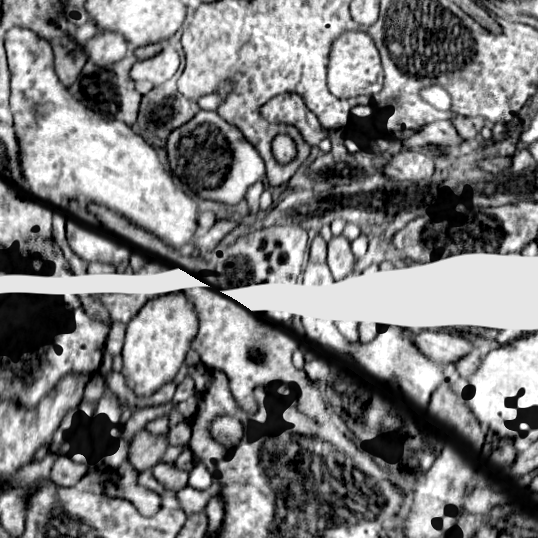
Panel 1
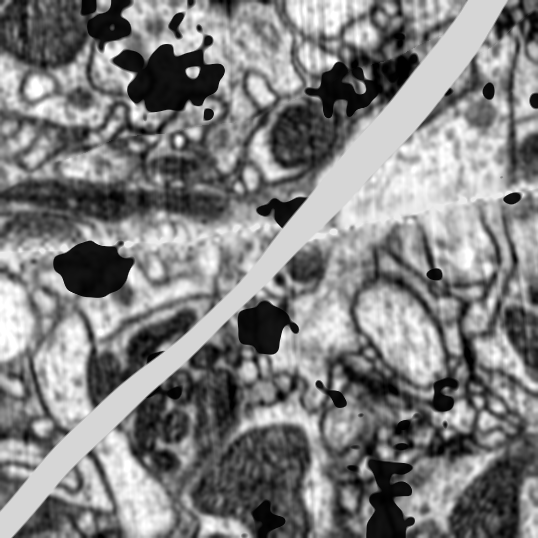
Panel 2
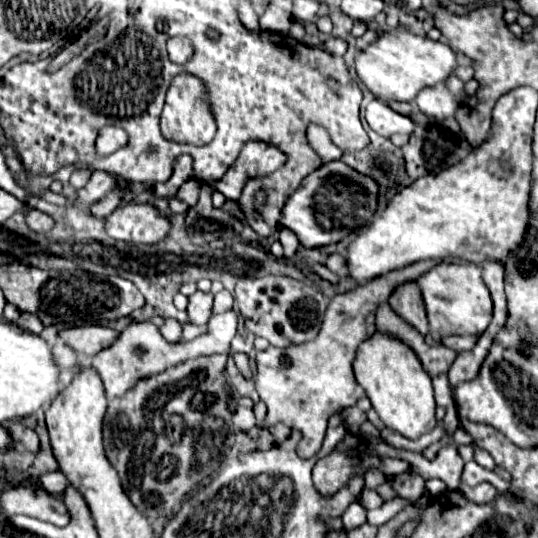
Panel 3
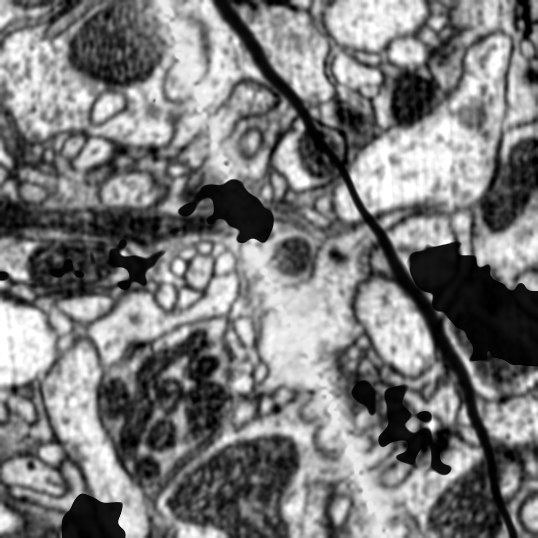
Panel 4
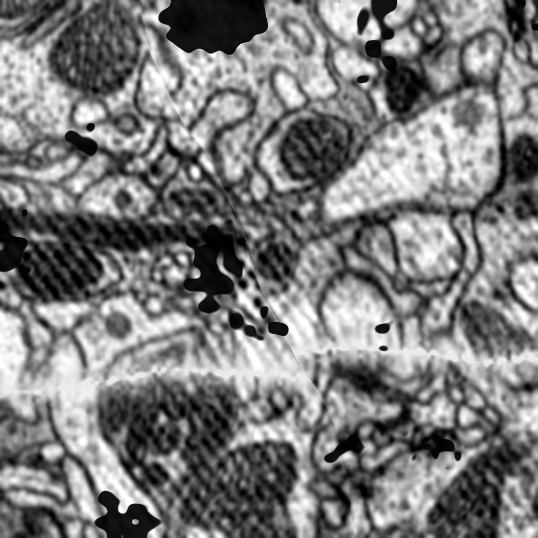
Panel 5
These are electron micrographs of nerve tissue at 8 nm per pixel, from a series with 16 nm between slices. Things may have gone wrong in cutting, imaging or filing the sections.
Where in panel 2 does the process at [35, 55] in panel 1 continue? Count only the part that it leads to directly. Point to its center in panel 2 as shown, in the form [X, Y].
[460, 160]

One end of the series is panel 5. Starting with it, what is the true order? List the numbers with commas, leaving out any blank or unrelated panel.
5, 2, 3, 4, 1

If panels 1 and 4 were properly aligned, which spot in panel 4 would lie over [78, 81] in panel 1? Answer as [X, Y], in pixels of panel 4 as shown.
[436, 87]

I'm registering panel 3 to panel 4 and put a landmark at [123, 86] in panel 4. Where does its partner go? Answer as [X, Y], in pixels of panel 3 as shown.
[123, 122]

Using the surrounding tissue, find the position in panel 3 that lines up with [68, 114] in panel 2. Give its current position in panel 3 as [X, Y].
[139, 167]

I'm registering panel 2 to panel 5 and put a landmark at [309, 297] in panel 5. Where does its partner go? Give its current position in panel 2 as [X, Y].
[340, 297]

